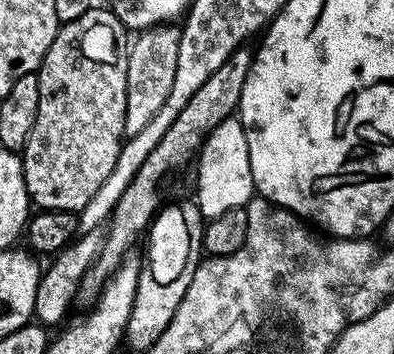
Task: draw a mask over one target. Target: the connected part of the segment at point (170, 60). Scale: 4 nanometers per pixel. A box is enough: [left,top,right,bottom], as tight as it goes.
[126,25,180,136]

